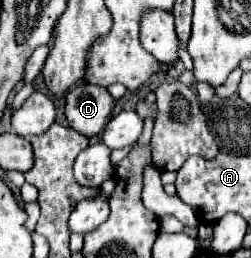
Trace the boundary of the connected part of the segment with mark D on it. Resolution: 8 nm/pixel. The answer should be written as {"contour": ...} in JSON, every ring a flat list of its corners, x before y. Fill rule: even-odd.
{"contour":[[80,83,66,93,66,119,68,125,86,135,98,135,112,117,114,99,106,87]]}

